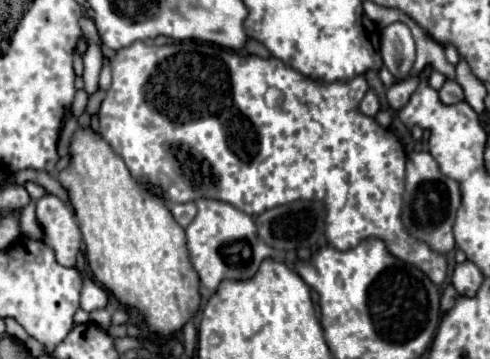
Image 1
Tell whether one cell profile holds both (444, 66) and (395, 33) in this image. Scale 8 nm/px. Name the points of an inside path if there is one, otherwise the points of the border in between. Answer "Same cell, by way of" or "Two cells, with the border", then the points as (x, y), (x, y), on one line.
Two cells, with the border (402, 20), (410, 28), (416, 45), (416, 59), (410, 70), (409, 78)

